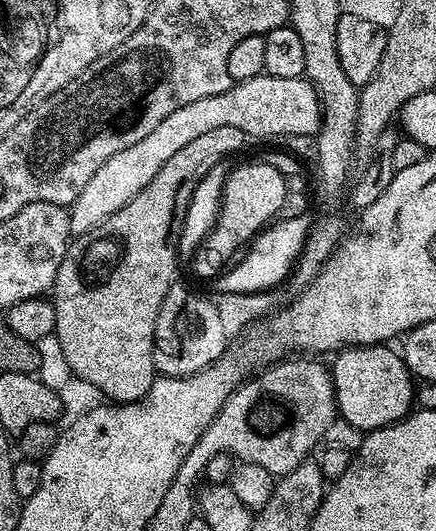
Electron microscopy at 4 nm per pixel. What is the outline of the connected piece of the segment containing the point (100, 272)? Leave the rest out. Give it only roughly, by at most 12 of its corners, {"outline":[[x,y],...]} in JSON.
{"outline":[[249,136],[184,145],[57,269],[54,334],[119,405],[157,378],[171,235]]}

